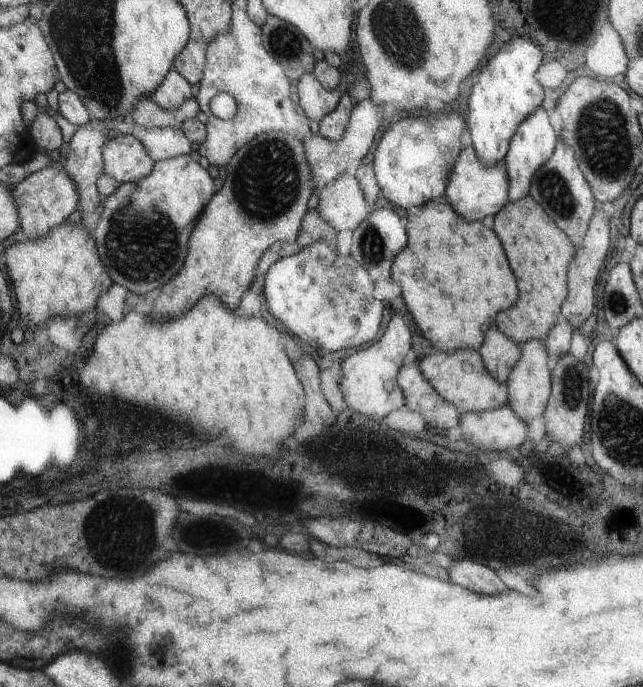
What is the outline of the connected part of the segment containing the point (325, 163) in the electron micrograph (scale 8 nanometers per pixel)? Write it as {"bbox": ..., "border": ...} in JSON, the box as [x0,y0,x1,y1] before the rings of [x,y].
{"bbox":[303,99,383,194],"border":[[[361,99],[351,109],[348,125],[346,126],[343,136],[337,141],[330,141],[320,137],[317,133],[303,140],[304,151],[311,167],[311,176],[313,182],[312,194],[317,194],[329,181],[336,179],[343,170],[347,168],[346,164],[360,160],[369,152],[377,127],[382,121],[383,107],[376,105],[369,99]]]}

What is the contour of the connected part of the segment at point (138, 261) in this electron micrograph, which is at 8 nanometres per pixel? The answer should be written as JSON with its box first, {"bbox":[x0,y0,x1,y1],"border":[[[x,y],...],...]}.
{"bbox":[91,154,213,295],"border":[[[189,154],[156,160],[146,177],[118,183],[100,201],[102,210],[91,234],[113,282],[145,295],[172,281],[184,267],[189,237],[213,192],[211,176]]]}

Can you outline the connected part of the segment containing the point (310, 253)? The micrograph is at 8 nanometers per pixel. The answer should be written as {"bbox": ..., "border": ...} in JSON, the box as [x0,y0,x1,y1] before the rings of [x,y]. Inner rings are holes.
{"bbox":[262,241,383,354],"border":[[[315,241],[310,245],[303,247],[296,254],[279,258],[269,266],[267,273],[264,276],[264,285],[262,286],[263,297],[269,314],[271,314],[274,319],[277,319],[288,333],[291,332],[291,334],[295,334],[299,340],[303,340],[303,342],[306,342],[311,347],[318,349],[319,352],[322,351],[323,353],[328,354],[336,351],[339,352],[339,348],[351,349],[352,347],[361,346],[361,344],[365,344],[366,342],[369,342],[369,340],[373,340],[373,336],[377,334],[383,306],[381,306],[381,302],[379,302],[379,300],[375,300],[375,298],[371,296],[371,292],[373,292],[371,279],[369,272],[365,270],[365,268],[361,266],[361,264],[357,262],[351,254],[339,254],[339,252],[336,251],[335,246],[330,247],[327,243]]]}

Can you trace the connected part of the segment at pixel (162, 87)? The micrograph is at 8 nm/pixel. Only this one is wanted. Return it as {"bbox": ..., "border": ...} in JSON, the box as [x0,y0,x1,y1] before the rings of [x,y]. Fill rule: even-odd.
{"bbox":[149,69,191,110],"border":[[[175,69],[169,70],[161,84],[149,94],[149,99],[160,109],[175,110],[182,102],[191,98],[189,82]]]}

